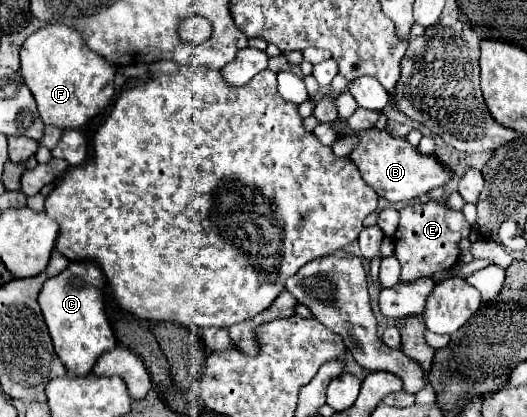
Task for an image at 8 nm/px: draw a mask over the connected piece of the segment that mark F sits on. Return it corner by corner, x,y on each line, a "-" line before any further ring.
46,24
44,28
30,34
26,38
26,42
22,44
20,64
22,64
20,72
24,76
26,86
34,94
34,100
38,104
38,112
40,112
40,118
44,120
44,124
54,124
64,130
68,130
68,128
78,130
90,118
94,118
100,110
104,110
114,96
116,66
108,64
102,56
98,56
94,50
90,50
86,46
86,42
82,42
82,36
78,34
78,30
74,30
66,24

